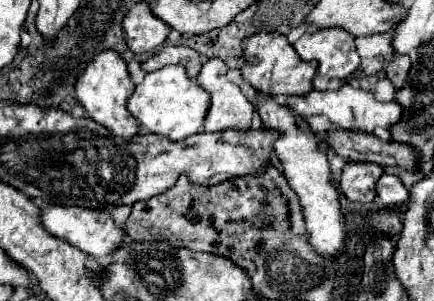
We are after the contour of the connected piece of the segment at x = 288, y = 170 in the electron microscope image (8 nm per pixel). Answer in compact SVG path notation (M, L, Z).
M256 91L256 103L258 103L258 115L262 119L262 127L280 129L280 141L276 141L276 157L282 165L282 173L288 185L298 195L310 245L316 249L316 253L320 253L320 257L338 259L346 243L346 227L342 223L342 211L340 211L340 191L336 189L330 177L330 165L326 155L318 147L316 135L312 133L304 117L296 117L292 109L284 109L284 105L278 103L272 95L264 95Z

